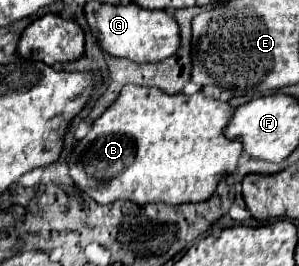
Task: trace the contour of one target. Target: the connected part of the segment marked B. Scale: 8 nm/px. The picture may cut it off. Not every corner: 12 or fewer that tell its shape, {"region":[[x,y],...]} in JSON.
{"region":[[125,85],[67,157],[97,203],[207,201],[231,105]]}

